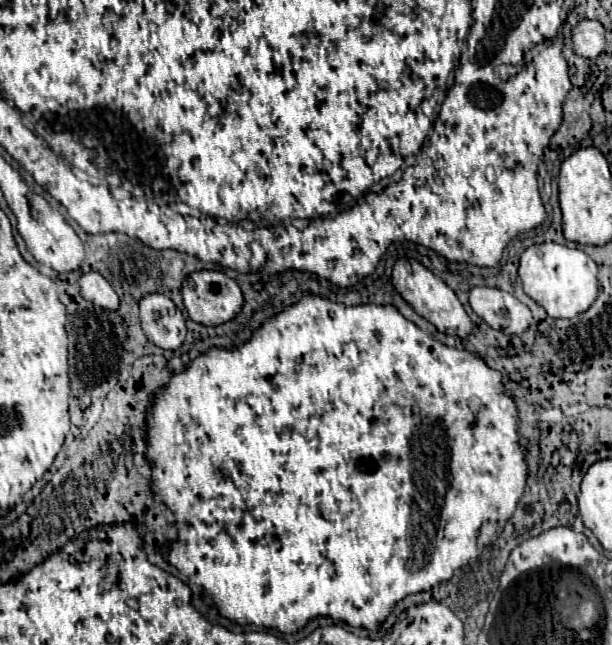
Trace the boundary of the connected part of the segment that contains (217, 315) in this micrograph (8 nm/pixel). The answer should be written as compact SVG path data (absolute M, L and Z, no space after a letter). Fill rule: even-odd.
M194 271L182 283L182 299L192 321L202 325L220 325L232 319L242 307L242 291L234 279L222 271Z

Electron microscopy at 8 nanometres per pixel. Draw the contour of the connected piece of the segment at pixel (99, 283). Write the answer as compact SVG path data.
M96 271L84 273L80 277L80 293L84 299L88 299L94 305L100 305L104 309L116 311L118 309L118 295L112 289L112 285Z

